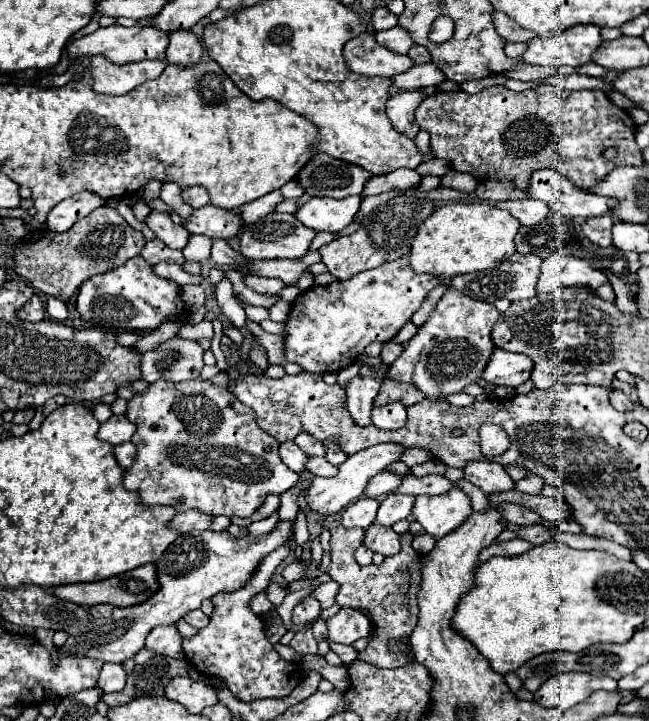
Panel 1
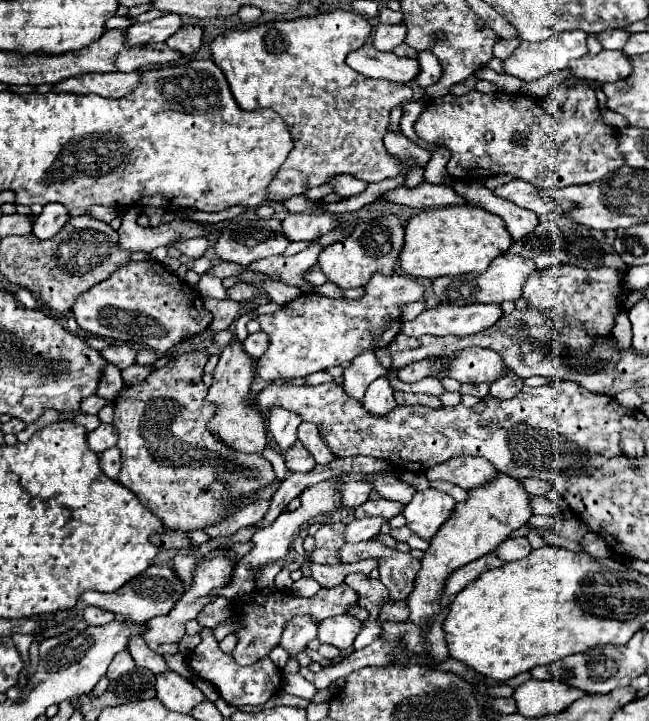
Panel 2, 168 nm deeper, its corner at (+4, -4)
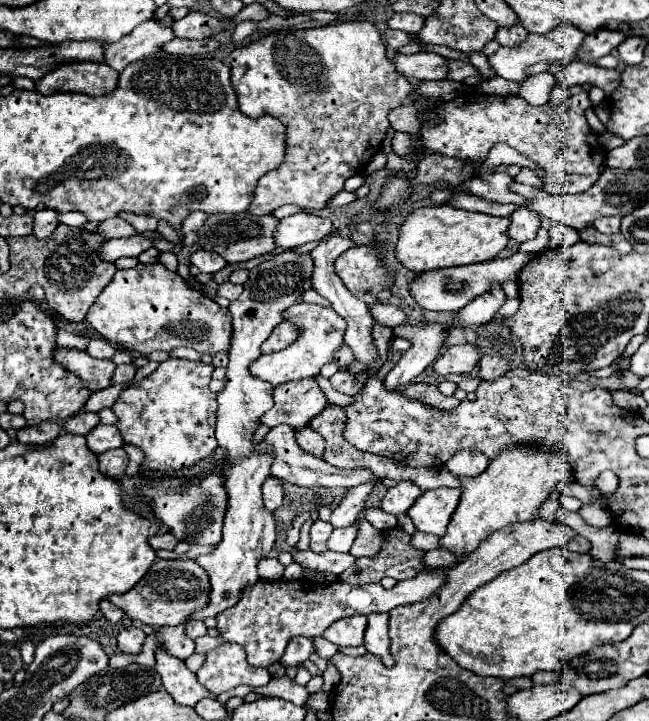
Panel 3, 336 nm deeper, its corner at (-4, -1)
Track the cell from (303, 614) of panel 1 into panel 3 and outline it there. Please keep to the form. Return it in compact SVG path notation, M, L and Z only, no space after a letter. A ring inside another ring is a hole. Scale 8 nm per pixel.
M294 636L288 642L288 648L280 660L282 666L300 666L308 656L314 652L314 638L308 640L308 636Z

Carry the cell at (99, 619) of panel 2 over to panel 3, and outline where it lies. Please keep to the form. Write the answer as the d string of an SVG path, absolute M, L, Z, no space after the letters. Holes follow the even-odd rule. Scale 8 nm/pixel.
M102 600L100 602L100 610L102 610L104 618L110 620L110 622L114 622L114 624L118 624L122 620L122 616L124 616L124 612L120 608L116 608L114 604L110 604L108 600Z

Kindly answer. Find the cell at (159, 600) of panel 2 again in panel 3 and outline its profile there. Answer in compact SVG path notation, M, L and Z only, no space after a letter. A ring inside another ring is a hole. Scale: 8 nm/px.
M156 560L146 576L126 594L112 594L108 600L124 610L124 614L142 624L150 626L178 626L188 620L188 616L208 602L208 574L194 560Z

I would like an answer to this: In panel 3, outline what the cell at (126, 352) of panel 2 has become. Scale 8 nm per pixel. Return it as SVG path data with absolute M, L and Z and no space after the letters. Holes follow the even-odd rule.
M94 338L94 340L88 344L86 352L88 352L92 358L112 358L112 356L118 352L118 348L116 348L116 344L112 344L112 342L108 342L108 340Z

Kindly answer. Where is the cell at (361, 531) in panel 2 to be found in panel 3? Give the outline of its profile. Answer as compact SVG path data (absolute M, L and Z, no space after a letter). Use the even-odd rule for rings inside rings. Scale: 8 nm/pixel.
M358 522L348 528L336 528L328 540L328 548L336 552L348 552L358 536Z

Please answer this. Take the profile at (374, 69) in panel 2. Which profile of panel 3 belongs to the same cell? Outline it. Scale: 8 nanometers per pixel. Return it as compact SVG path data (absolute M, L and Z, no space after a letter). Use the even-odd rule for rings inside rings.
M418 52L412 56L406 54L394 54L390 58L390 62L394 64L396 72L400 72L406 78L414 78L414 80L442 80L446 78L446 58L432 54L432 52Z

